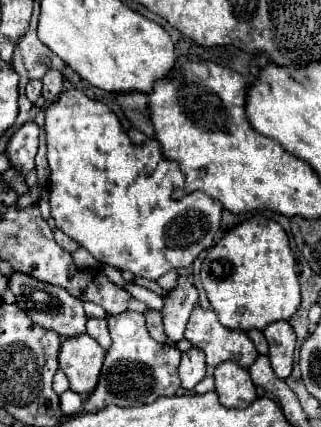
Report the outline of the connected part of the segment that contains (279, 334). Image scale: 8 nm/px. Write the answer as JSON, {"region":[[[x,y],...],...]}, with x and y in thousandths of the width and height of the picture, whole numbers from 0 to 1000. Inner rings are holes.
{"region":[[[847,754],[822,768],[822,787],[835,796],[835,838],[847,848],[847,867],[866,885],[891,885],[910,871],[910,838],[922,787],[897,754]]]}

